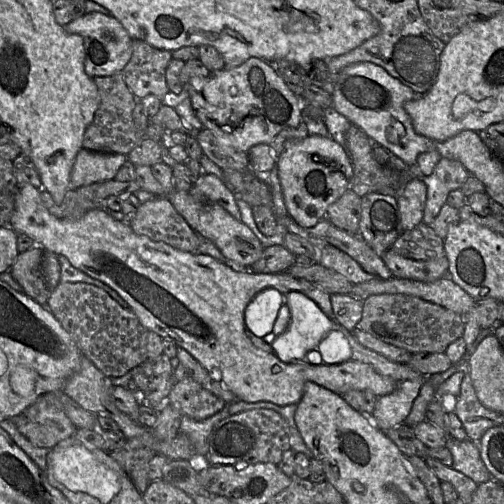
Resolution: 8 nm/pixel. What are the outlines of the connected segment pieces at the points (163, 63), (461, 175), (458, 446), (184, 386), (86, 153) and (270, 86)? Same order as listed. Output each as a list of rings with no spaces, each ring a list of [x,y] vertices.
[[[132,39],[131,57],[121,71],[131,92],[140,100],[154,95],[161,101],[169,93],[166,68],[173,58],[169,50],[155,48],[140,39]]]
[[[441,158],[431,175],[421,177],[427,188],[422,223],[430,225],[447,203],[449,193],[460,189],[470,175],[461,162]]]
[[[448,437],[446,448],[453,458],[452,468],[479,485],[492,480],[493,476],[481,460],[478,444],[472,440],[459,441]]]
[[[192,377],[175,381],[167,401],[181,415],[194,420],[204,420],[226,406],[226,402],[203,388]]]
[[[82,148],[78,151],[72,167],[69,189],[113,180],[126,161],[125,154],[102,153]]]
[[[250,57],[239,65],[226,66],[222,70],[211,71],[208,77],[193,78],[189,84],[184,87],[184,90],[188,92],[194,112],[205,128],[210,129],[221,143],[241,151],[247,152],[255,144],[263,143],[269,145],[282,130],[285,128],[296,128],[303,122],[302,103],[300,103],[298,97],[285,85],[275,69],[261,58]]]

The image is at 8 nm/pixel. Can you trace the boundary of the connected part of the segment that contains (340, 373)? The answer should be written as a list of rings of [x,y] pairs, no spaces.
[[[31,184],[20,185],[15,197],[15,206],[13,213],[10,218],[9,226],[12,227],[18,234],[24,233],[34,239],[35,243],[41,246],[44,250],[49,250],[51,252],[56,253],[57,255],[64,255],[69,262],[75,268],[81,270],[86,273],[90,277],[94,279],[98,279],[102,281],[113,290],[115,290],[122,299],[129,305],[132,312],[138,317],[141,324],[147,329],[157,333],[161,337],[172,339],[175,344],[179,347],[184,348],[188,351],[210,374],[211,378],[220,382],[224,387],[230,390],[237,398],[237,400],[242,400],[245,402],[260,402],[267,401],[274,403],[279,406],[286,406],[290,404],[297,404],[303,395],[303,389],[306,382],[312,382],[319,386],[322,386],[338,395],[342,395],[343,393],[349,390],[369,390],[377,397],[384,396],[393,392],[398,384],[398,382],[393,379],[380,375],[377,373],[373,367],[369,364],[365,364],[359,361],[348,360],[345,362],[340,362],[336,364],[312,364],[312,362],[303,363],[284,363],[282,362],[277,355],[273,352],[271,348],[270,339],[274,339],[276,335],[269,334],[264,338],[260,338],[252,334],[245,326],[244,321],[244,312],[247,305],[250,301],[257,295],[259,292],[265,289],[275,289],[279,291],[282,295],[286,295],[291,291],[299,292],[309,299],[313,300],[322,311],[329,317],[332,321],[334,320],[334,313],[331,304],[331,294],[317,288],[307,287],[301,281],[291,277],[287,272],[283,273],[272,273],[272,274],[257,274],[252,272],[250,269],[246,269],[245,271],[236,271],[232,269],[229,265],[224,262],[218,261],[217,259],[202,254],[192,254],[190,252],[185,252],[173,248],[163,242],[155,242],[150,240],[149,238],[136,234],[129,226],[129,224],[115,220],[110,215],[106,213],[104,209],[92,209],[86,212],[83,216],[77,219],[68,219],[68,218],[57,218],[52,215],[48,209],[43,204],[43,201],[40,196],[40,188],[36,188]]]

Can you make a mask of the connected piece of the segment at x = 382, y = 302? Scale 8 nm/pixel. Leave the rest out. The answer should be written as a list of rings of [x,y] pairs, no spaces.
[[[380,294],[372,295],[363,300],[362,317],[356,328],[367,332],[387,344],[403,348],[412,354],[441,353],[446,351],[449,344],[463,337],[465,317],[416,296],[406,294]]]

